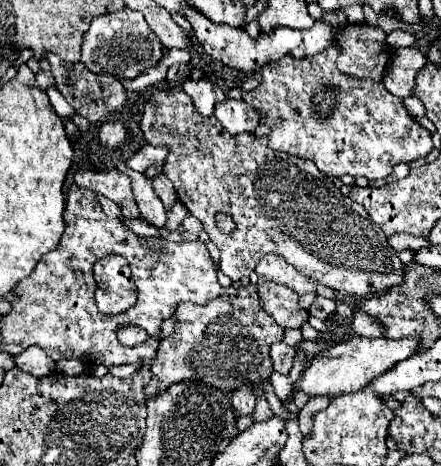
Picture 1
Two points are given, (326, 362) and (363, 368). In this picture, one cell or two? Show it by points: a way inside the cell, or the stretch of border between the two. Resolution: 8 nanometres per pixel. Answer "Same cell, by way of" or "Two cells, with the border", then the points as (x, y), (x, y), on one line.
Same cell, by way of (345, 366)

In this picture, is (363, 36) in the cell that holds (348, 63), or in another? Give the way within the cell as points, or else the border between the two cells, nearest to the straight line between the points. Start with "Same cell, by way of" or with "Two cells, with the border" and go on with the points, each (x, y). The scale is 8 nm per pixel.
Same cell, by way of (351, 62), (354, 47), (355, 32)

